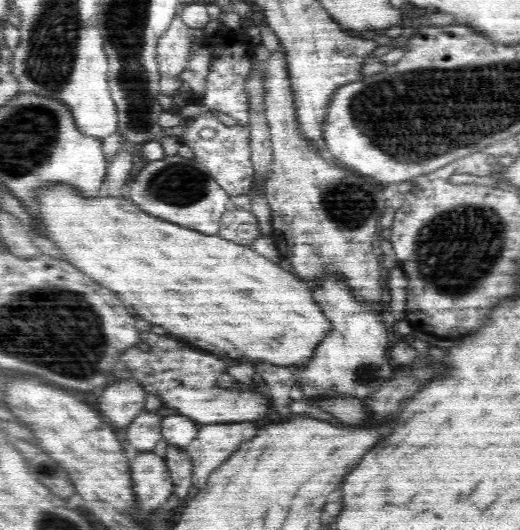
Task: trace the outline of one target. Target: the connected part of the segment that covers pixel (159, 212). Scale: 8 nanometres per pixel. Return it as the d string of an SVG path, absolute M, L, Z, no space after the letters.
M167 156L164 160L144 161L137 166L132 179L122 188L122 197L135 202L141 210L175 222L203 234L217 235L221 218L228 210L230 196L210 178L207 168L198 161L181 156Z

